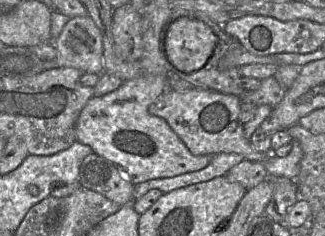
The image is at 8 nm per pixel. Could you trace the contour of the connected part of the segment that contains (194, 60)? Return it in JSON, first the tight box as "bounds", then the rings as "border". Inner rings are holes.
{"bounds":[164,16,218,73],"border":[[[181,16],[173,19],[165,30],[164,52],[175,69],[189,73],[201,69],[207,63],[218,39],[205,22]]]}

